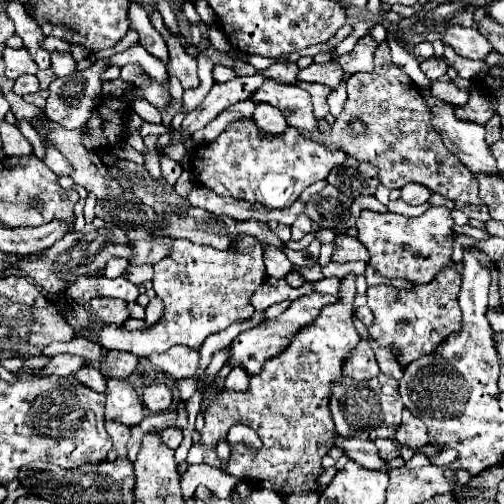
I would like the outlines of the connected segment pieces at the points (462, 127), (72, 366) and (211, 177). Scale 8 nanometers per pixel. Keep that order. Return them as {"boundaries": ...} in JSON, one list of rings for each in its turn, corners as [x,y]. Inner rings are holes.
{"boundaries":[[[[424,90],[424,98],[432,114],[432,126],[436,126],[448,150],[458,156],[470,172],[496,174],[496,160],[484,140],[484,126],[456,120],[454,104],[432,96],[430,90]]],[[[58,354],[54,356],[48,366],[42,368],[44,374],[58,374],[58,376],[74,376],[78,368],[88,366],[88,362],[82,356],[72,356],[72,354]]],[[[238,120],[238,122],[232,122],[214,142],[206,142],[206,144],[194,148],[192,170],[196,170],[196,172],[192,172],[192,174],[198,180],[198,184],[210,188],[218,196],[232,196],[232,198],[240,198],[246,202],[258,202],[268,208],[288,208],[294,200],[300,198],[304,188],[308,188],[310,184],[318,182],[318,180],[326,180],[330,170],[336,166],[342,166],[346,162],[346,158],[348,158],[346,152],[328,150],[324,144],[320,144],[312,138],[306,138],[296,128],[288,128],[284,132],[284,136],[272,138],[272,136],[260,132],[260,128],[256,126],[254,120]]]]}

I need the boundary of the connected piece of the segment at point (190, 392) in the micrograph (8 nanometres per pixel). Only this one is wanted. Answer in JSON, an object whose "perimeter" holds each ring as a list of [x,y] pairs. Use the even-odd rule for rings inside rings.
{"perimeter":[[[178,380],[176,386],[182,392],[182,400],[184,402],[188,402],[194,396],[194,392],[196,392],[196,382],[194,380]]]}

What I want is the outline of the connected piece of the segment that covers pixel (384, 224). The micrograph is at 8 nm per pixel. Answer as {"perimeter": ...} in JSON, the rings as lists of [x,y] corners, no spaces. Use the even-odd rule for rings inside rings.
{"perimeter":[[[430,208],[418,218],[364,210],[356,220],[356,228],[358,240],[370,252],[370,264],[386,278],[404,278],[414,284],[428,284],[444,268],[456,268],[460,274],[464,270],[462,262],[452,260],[454,220],[448,208]]]}

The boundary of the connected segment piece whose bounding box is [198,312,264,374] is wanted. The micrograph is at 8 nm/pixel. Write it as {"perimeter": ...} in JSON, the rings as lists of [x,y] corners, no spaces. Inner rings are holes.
{"perimeter":[[[255,312],[249,320],[238,324],[232,324],[225,330],[210,335],[198,349],[200,354],[198,374],[205,371],[215,352],[229,347],[240,333],[257,326],[262,322],[263,318],[264,312]]]}

